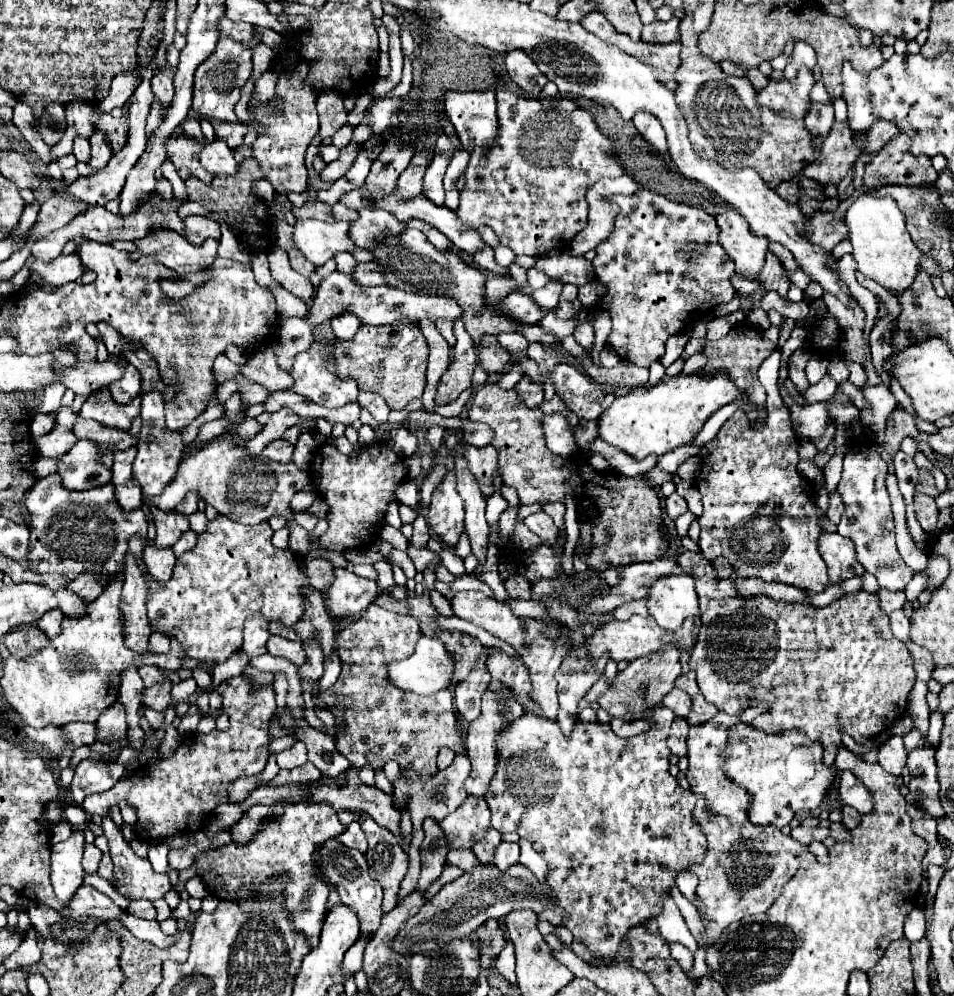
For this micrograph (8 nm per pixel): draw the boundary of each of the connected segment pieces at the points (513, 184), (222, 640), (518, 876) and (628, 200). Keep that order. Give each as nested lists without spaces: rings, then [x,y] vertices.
[[[497,92],[497,118],[499,118],[499,136],[495,138],[495,142],[491,144],[489,152],[473,152],[471,154],[471,160],[469,160],[469,166],[465,170],[465,187],[461,190],[461,204],[457,208],[457,218],[461,220],[463,228],[477,228],[481,224],[487,224],[495,230],[499,242],[503,246],[509,246],[515,254],[527,254],[527,256],[543,256],[543,254],[549,254],[551,250],[567,250],[569,246],[569,236],[571,240],[575,238],[575,234],[587,226],[587,202],[585,202],[585,192],[591,184],[595,184],[599,178],[603,176],[621,176],[623,174],[623,166],[617,162],[615,158],[615,152],[609,148],[611,146],[611,140],[599,132],[597,124],[593,122],[591,114],[583,108],[579,108],[573,100],[567,100],[567,98],[523,98],[523,96],[517,96],[513,92]]]
[[[217,514],[217,518],[207,524],[207,530],[199,534],[197,546],[177,560],[169,582],[159,584],[147,578],[149,584],[147,616],[151,620],[153,630],[161,630],[167,636],[175,636],[189,658],[219,664],[225,662],[231,654],[241,650],[243,624],[249,616],[255,616],[257,612],[269,624],[277,622],[285,628],[295,628],[295,624],[303,618],[305,612],[307,598],[303,594],[303,588],[309,588],[311,584],[309,578],[299,568],[297,556],[291,550],[273,548],[271,536],[273,530],[269,522],[261,522],[257,526],[243,526],[239,522],[229,520],[223,514]]]
[[[521,864],[511,866],[507,872],[501,872],[497,866],[477,866],[473,872],[463,874],[451,884],[445,884],[445,888],[431,900],[425,902],[419,912],[403,924],[395,940],[391,942],[391,948],[399,952],[401,956],[413,956],[419,952],[443,948],[451,944],[455,938],[467,938],[473,936],[475,930],[485,924],[489,918],[503,918],[511,910],[535,910],[537,914],[551,902],[551,888],[543,882],[539,882],[531,870],[527,870]]]
[[[637,190],[631,196],[611,196],[611,202],[619,206],[615,230],[595,248],[597,256],[593,258],[597,282],[605,286],[605,294],[599,298],[597,308],[609,312],[613,320],[607,344],[619,354],[619,358],[649,368],[663,356],[667,338],[679,334],[695,310],[733,300],[735,288],[731,276],[735,274],[735,264],[719,244],[715,218],[705,210],[677,204],[649,190]]]

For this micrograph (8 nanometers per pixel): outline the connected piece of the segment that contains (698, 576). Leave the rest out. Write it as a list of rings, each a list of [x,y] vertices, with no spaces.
[[[683,552],[677,562],[683,568],[693,568],[701,608],[701,628],[697,644],[691,650],[689,666],[695,670],[699,690],[707,702],[735,716],[751,704],[769,704],[769,710],[763,712],[753,726],[767,734],[803,730],[811,740],[823,744],[823,762],[827,766],[835,764],[843,734],[849,734],[857,744],[863,744],[867,738],[883,732],[905,716],[907,696],[915,684],[915,660],[907,646],[893,636],[889,616],[879,608],[875,594],[863,590],[843,594],[825,608],[801,602],[775,602],[763,594],[745,600],[737,594],[731,580],[715,580],[713,566],[701,552]]]

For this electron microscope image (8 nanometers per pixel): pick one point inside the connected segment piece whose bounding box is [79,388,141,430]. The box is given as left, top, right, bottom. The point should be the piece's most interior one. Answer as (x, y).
(100, 407)

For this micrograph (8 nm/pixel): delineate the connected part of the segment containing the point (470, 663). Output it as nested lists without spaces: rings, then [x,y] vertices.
[[[441,632],[441,642],[445,644],[447,652],[453,658],[455,670],[453,670],[453,680],[451,686],[463,682],[471,670],[475,668],[479,656],[483,654],[483,646],[477,638],[463,634],[463,632]]]

